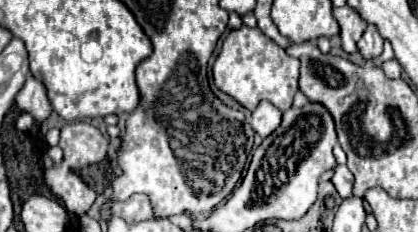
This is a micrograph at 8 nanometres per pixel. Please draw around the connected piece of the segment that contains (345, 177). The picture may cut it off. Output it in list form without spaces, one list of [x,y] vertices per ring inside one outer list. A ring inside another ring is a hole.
[[[337,165],[335,167],[335,175],[333,175],[331,181],[333,181],[335,189],[339,191],[339,195],[343,199],[347,199],[347,197],[353,195],[353,173],[349,171],[347,165]]]

